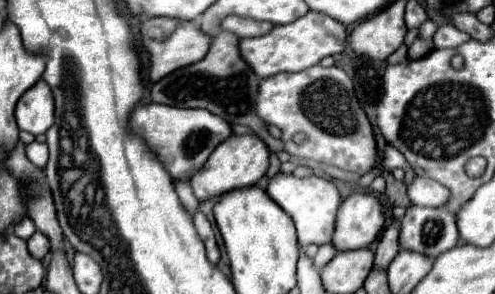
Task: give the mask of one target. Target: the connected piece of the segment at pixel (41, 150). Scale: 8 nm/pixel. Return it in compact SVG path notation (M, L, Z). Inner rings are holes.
M38 141L30 143L30 145L26 147L26 157L28 157L36 167L44 169L44 165L46 165L46 161L48 161L48 147L46 147L46 143L38 143Z

